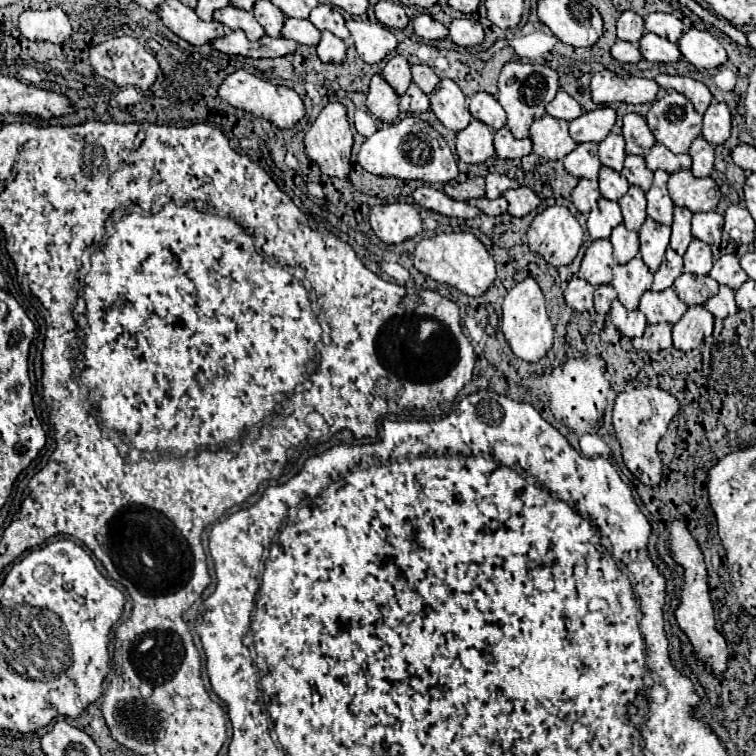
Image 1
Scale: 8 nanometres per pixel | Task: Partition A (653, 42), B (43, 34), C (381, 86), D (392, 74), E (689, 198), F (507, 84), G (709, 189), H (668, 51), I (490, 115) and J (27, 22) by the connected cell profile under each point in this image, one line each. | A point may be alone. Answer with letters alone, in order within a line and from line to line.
A H
B J
C
D
E G
F
I

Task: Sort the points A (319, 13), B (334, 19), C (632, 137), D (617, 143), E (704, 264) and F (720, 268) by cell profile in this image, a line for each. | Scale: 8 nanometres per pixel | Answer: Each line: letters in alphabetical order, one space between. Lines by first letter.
A B
C
D
E
F

